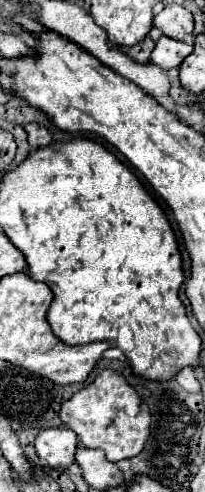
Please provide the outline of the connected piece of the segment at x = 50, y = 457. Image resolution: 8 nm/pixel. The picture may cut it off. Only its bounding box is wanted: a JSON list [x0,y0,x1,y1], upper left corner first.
[35,427,77,473]

